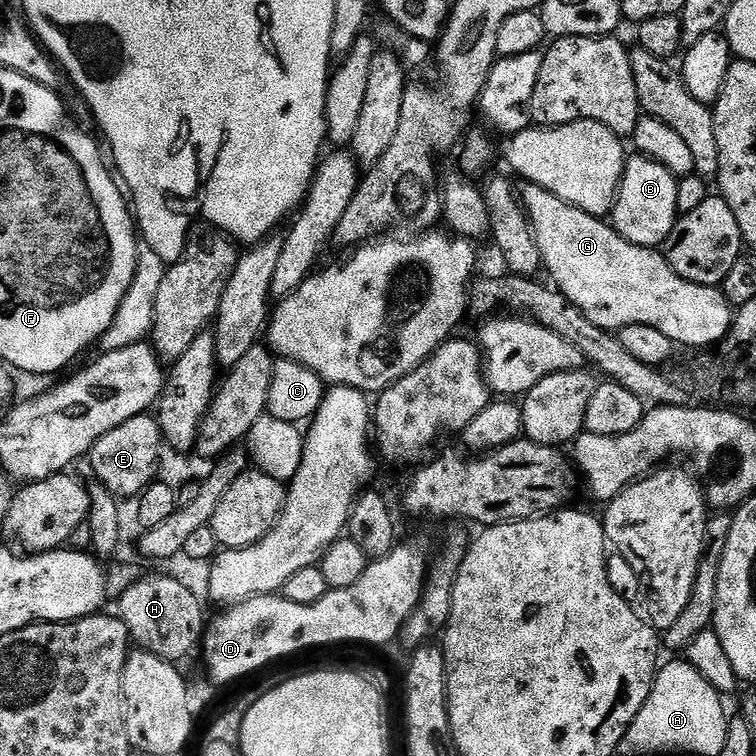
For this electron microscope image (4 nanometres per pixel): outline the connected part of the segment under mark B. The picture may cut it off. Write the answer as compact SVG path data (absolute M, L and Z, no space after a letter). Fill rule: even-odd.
M632 154L624 161L622 182L618 186L616 205L610 213L610 223L616 233L634 246L659 249L668 241L678 219L678 188L680 181L662 162L654 162L639 154Z

